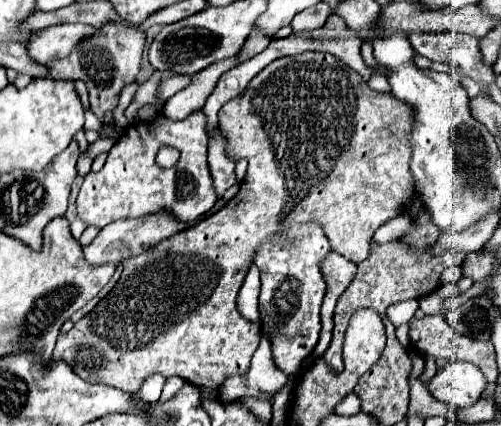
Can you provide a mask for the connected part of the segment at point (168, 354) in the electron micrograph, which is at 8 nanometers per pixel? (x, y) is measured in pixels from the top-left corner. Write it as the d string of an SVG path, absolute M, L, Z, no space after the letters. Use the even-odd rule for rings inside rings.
M305 51L301 55L295 55L295 57L281 57L281 59L275 59L273 63L269 63L257 77L251 79L249 87L235 99L227 101L221 111L219 111L219 127L223 129L223 133L227 135L227 151L231 157L235 159L247 159L247 175L239 187L239 193L227 201L227 205L209 215L207 219L199 221L197 225L185 229L185 231L179 231L175 233L173 237L169 239L163 239L159 245L151 247L147 253L141 253L137 257L129 257L127 261L123 261L123 273L121 273L121 279L117 281L117 285L113 287L113 291L103 297L99 301L99 305L87 313L81 321L77 321L73 325L73 329L69 333L63 333L59 335L57 339L57 345L55 345L55 351L53 351L53 357L55 359L65 359L69 365L73 365L73 371L85 379L87 383L103 383L103 385L113 385L113 387L123 387L125 391L139 391L143 381L147 377L151 377L153 373L161 373L165 377L173 377L173 375L179 375L183 377L185 381L197 385L197 387L213 387L213 389L219 389L229 377L233 375L243 375L249 371L249 363L251 363L251 355L255 351L255 347L259 345L259 331L261 331L261 325L253 323L253 321L247 321L239 311L237 311L237 305L235 305L235 299L237 299L237 293L245 281L245 275L249 271L249 267L253 265L253 257L255 257L255 251L259 249L259 245L265 241L265 239L271 239L271 237L279 237L283 233L289 231L289 227L293 227L293 223L319 223L325 231L325 237L329 239L331 243L331 249L337 251L339 255L351 259L353 263L361 263L369 257L369 245L373 243L373 235L375 231L391 221L393 217L397 217L403 209L407 209L413 199L415 199L415 179L413 179L413 173L409 169L409 161L411 161L411 127L415 123L415 109L393 97L391 93L379 93L379 91L373 91L367 87L367 83L363 81L363 77L353 71L351 67L343 67L335 55L329 55L329 53L315 53L315 51ZM325 191L333 191L333 195L329 195L327 199L323 199L321 193Z

